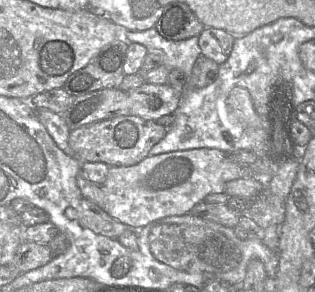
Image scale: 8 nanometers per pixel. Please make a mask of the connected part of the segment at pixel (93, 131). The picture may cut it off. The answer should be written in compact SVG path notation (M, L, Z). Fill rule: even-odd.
M121 115L70 130L68 143L72 155L80 162L103 162L110 167L130 166L147 157L150 149L165 136L167 130L167 127L154 120Z

